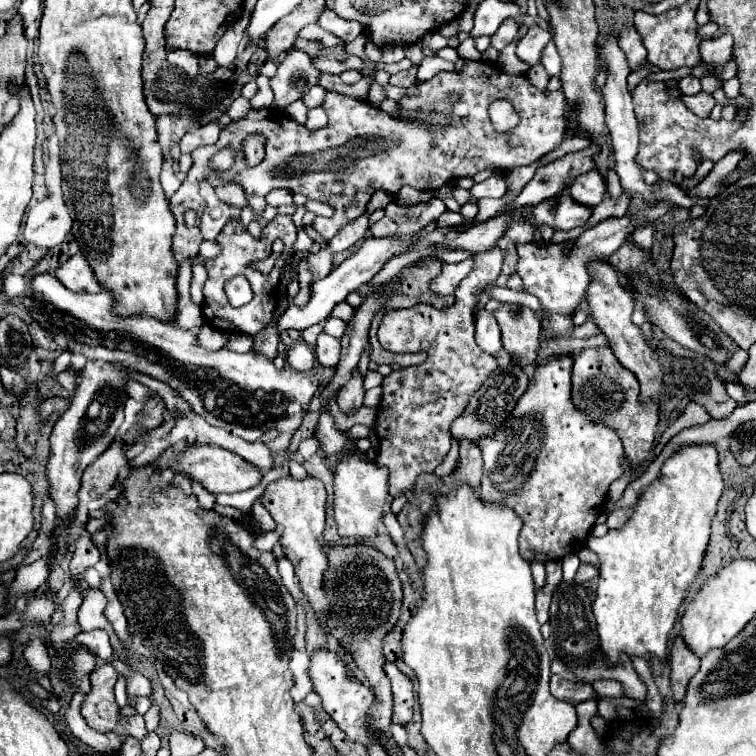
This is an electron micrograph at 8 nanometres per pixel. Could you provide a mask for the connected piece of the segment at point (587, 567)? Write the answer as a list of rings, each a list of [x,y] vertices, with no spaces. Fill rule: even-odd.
[[[583,562],[583,564],[579,566],[579,570],[577,570],[574,581],[577,584],[583,584],[583,582],[595,578],[597,574],[599,574],[599,572],[597,572],[597,566],[593,566],[593,564],[585,564],[585,562]]]

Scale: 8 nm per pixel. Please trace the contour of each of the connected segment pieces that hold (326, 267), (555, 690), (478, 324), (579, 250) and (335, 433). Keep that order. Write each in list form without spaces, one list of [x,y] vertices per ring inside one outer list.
[[[329,246],[321,248],[317,254],[309,254],[305,260],[307,260],[307,268],[313,272],[311,282],[321,280],[323,276],[327,276],[327,272],[333,270],[333,254],[331,254]]]
[[[551,676],[551,694],[567,704],[577,706],[579,702],[597,698],[591,684],[581,684],[577,680],[565,680],[561,676]]]
[[[479,310],[475,314],[475,340],[477,344],[491,356],[499,356],[501,352],[501,332],[499,324],[489,310]]]
[[[659,200],[659,204],[653,206],[643,206],[639,212],[627,212],[621,218],[607,218],[597,222],[593,228],[585,230],[575,242],[569,254],[563,252],[565,244],[549,244],[549,246],[535,246],[533,242],[529,244],[519,244],[517,252],[519,252],[519,262],[517,262],[517,274],[523,278],[525,282],[525,292],[533,294],[539,298],[543,310],[545,310],[545,318],[543,322],[543,330],[549,336],[565,336],[567,332],[573,330],[573,320],[569,318],[569,314],[577,308],[577,304],[583,300],[587,284],[591,282],[591,276],[587,272],[587,264],[595,258],[609,258],[623,242],[627,242],[627,238],[631,236],[631,232],[639,226],[645,224],[653,224],[657,218],[661,218],[665,212],[669,212],[675,204],[669,200]]]
[[[323,412],[321,418],[319,418],[319,426],[317,426],[317,432],[315,432],[319,444],[321,444],[321,450],[331,456],[331,454],[339,454],[347,442],[347,438],[333,426],[333,418],[329,412]]]

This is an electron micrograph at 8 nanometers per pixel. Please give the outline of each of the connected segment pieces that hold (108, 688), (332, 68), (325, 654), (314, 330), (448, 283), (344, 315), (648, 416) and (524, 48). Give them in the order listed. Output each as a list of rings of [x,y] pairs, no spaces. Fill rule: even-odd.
[[[95,670],[91,674],[91,692],[81,702],[81,714],[85,722],[101,734],[115,732],[121,742],[125,742],[129,736],[141,740],[148,733],[143,716],[121,714],[113,696],[117,678],[119,674],[115,670]]]
[[[297,38],[295,42],[297,48],[309,52],[313,56],[313,64],[321,70],[321,72],[329,72],[329,74],[341,74],[343,70],[355,68],[359,70],[363,76],[369,76],[375,72],[377,64],[375,62],[365,62],[359,56],[351,56],[345,52],[345,46],[335,46],[335,48],[321,48],[319,42],[311,42],[311,40],[303,40]]]
[[[321,648],[321,650],[313,652],[311,662],[309,662],[309,678],[313,682],[313,690],[321,698],[323,710],[337,722],[337,726],[351,740],[363,744],[363,740],[367,738],[367,726],[365,726],[365,722],[367,722],[367,708],[371,708],[371,704],[375,702],[367,682],[359,682],[359,680],[351,678],[347,674],[345,662],[339,658],[339,654],[335,650],[329,650],[329,648]]]
[[[313,324],[311,328],[305,328],[305,330],[301,332],[301,338],[303,338],[309,346],[315,346],[317,336],[321,334],[321,330],[323,330],[323,324]]]
[[[467,258],[459,264],[443,264],[441,274],[433,278],[431,282],[431,290],[439,296],[449,296],[455,292],[455,288],[459,286],[459,282],[469,274],[469,268],[473,268],[473,258]]]
[[[341,302],[341,304],[337,304],[337,306],[333,308],[333,316],[335,316],[335,318],[341,318],[341,320],[345,320],[345,322],[351,322],[351,320],[353,320],[353,314],[355,314],[355,310],[353,310],[347,302]]]
[[[609,346],[585,348],[581,352],[581,358],[575,356],[573,400],[591,418],[601,420],[607,426],[617,430],[625,448],[625,456],[631,466],[639,466],[649,458],[653,442],[655,442],[655,432],[657,432],[659,408],[655,400],[647,400],[647,402],[639,400],[637,378],[627,368],[621,368],[621,364],[615,360]]]
[[[531,26],[527,36],[519,40],[517,44],[517,56],[529,66],[535,66],[541,60],[541,50],[551,40],[551,32],[541,26]]]

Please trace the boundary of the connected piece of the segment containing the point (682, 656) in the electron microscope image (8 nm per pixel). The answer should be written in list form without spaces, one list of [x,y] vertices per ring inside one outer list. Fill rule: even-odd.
[[[681,636],[673,640],[671,648],[671,690],[675,702],[681,702],[687,690],[687,680],[699,670],[699,658],[687,648]]]

